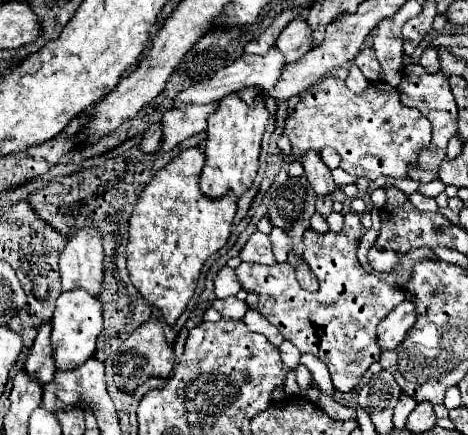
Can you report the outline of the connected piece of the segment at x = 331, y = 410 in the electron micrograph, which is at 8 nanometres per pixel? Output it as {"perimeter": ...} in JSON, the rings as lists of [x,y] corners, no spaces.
{"perimeter":[[[334,397],[328,399],[318,399],[318,405],[332,417],[332,419],[356,419],[356,411],[345,407],[334,400]]]}

